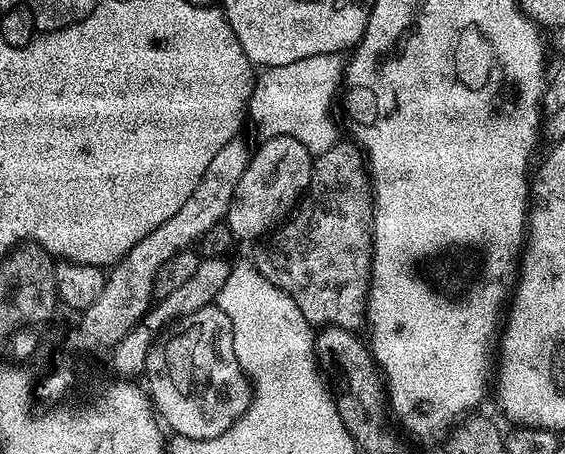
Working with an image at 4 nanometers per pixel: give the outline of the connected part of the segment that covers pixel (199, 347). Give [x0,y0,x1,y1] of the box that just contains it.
[145,305,253,437]

